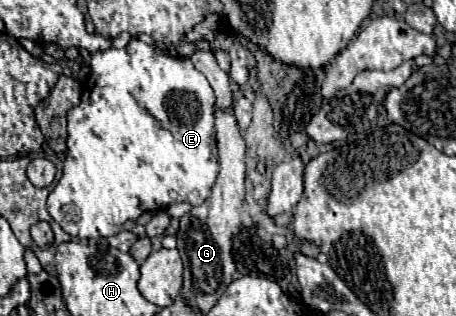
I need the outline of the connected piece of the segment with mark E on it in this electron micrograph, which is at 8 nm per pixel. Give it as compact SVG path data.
M131 39L129 45L123 47L123 49L111 47L107 51L95 53L91 57L89 67L91 67L91 73L83 81L81 101L79 101L79 105L75 105L67 113L67 133L69 133L67 135L67 157L65 157L65 163L63 163L63 175L61 175L59 183L55 185L55 189L49 193L49 199L47 199L49 215L71 237L99 239L99 237L117 235L125 229L133 229L137 217L145 211L161 211L163 207L167 207L171 203L181 203L181 201L187 201L191 205L201 205L211 195L211 187L213 187L213 183L217 179L217 173L219 173L217 141L215 129L213 129L213 123L215 123L215 93L213 93L209 81L205 79L205 75L195 69L190 58L167 57L167 55L159 53L157 49L153 49L151 45L147 45L139 39Z

